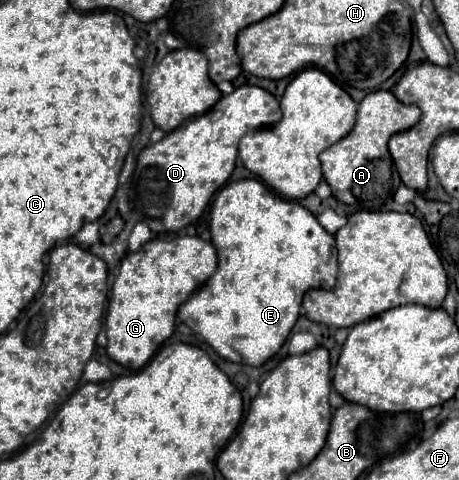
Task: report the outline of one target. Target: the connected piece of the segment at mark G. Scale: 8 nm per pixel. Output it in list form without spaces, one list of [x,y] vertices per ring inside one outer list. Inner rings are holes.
[[[179,235],[171,241],[157,238],[138,254],[128,254],[118,267],[104,320],[108,357],[130,372],[140,372],[160,346],[174,335],[180,304],[206,284],[216,268],[216,246],[198,236]]]

